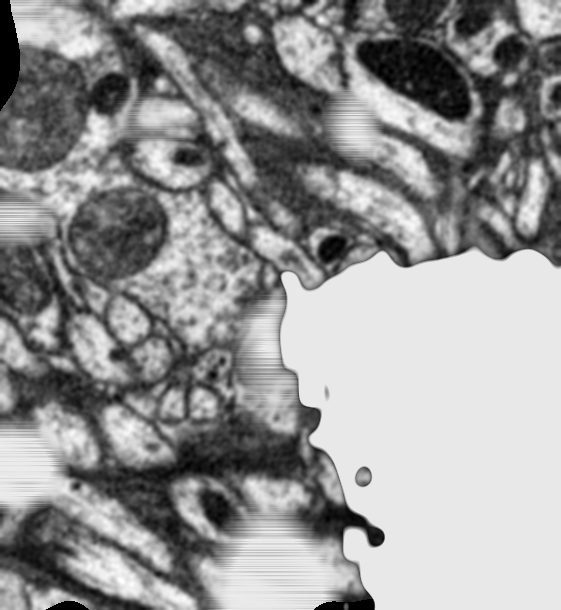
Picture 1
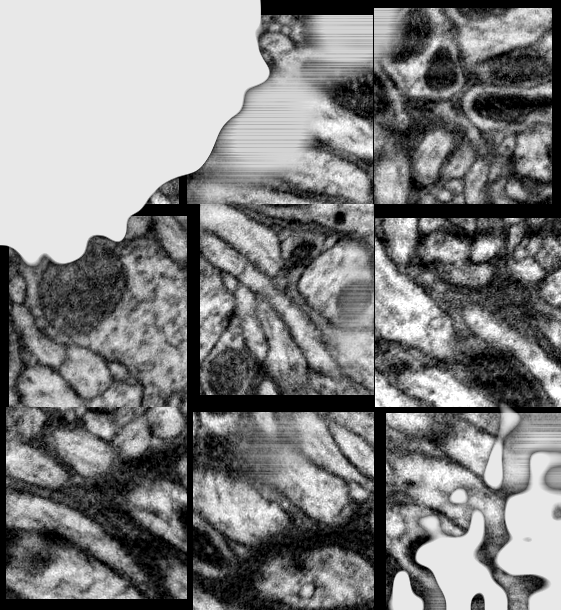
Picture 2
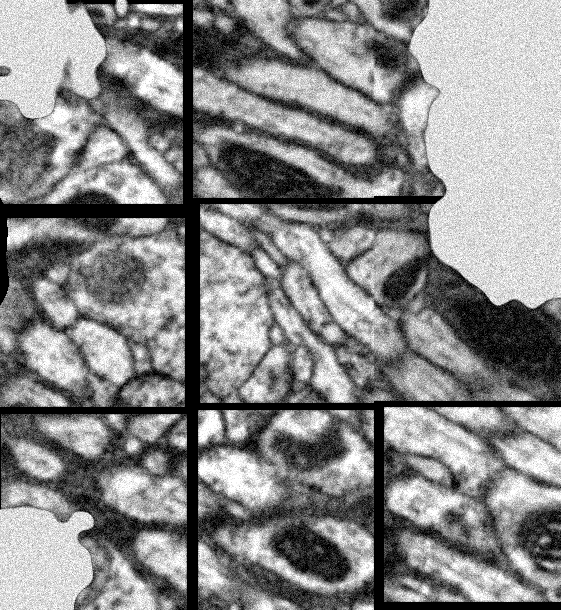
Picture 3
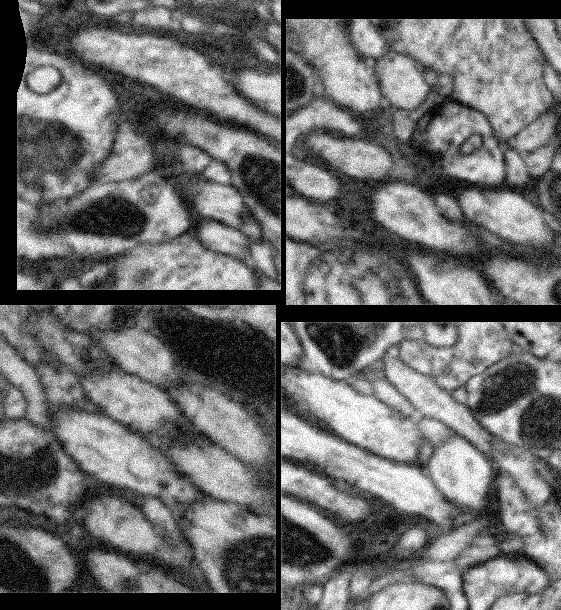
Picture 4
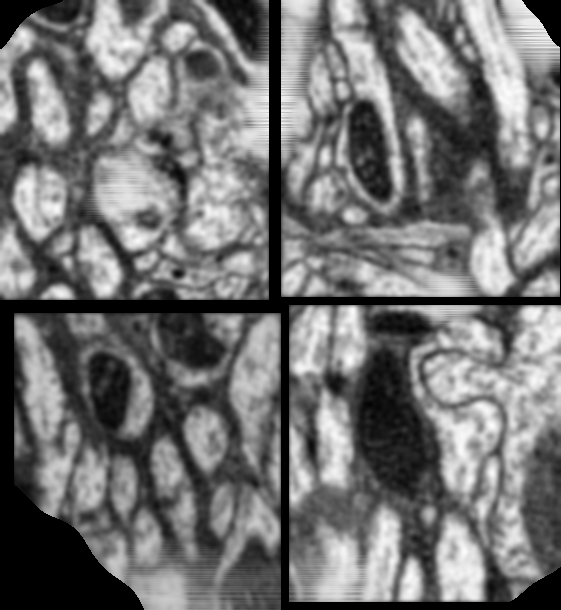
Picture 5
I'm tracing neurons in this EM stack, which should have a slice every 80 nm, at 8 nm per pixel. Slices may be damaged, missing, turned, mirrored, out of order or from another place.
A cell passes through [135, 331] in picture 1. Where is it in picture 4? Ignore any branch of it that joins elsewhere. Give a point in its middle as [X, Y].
[400, 78]

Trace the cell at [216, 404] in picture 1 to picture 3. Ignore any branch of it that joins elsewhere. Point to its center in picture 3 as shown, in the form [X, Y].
[206, 429]

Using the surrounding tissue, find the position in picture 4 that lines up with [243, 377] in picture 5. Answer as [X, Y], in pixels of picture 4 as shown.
[81, 445]

